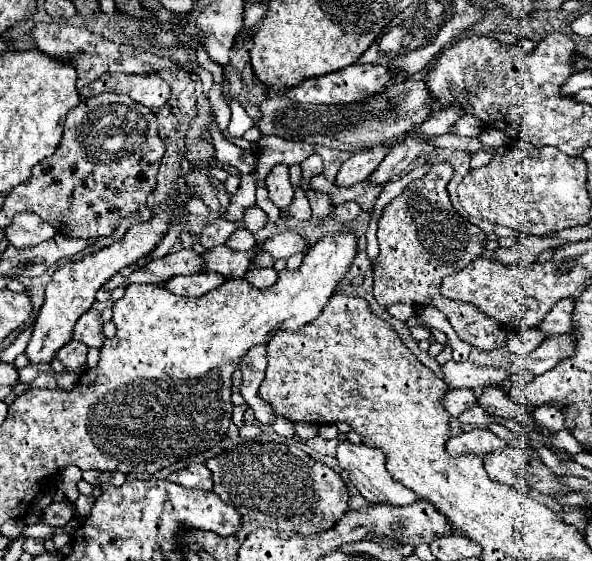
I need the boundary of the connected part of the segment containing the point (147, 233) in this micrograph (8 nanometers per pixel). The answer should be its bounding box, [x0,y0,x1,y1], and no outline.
[25,202,175,364]

